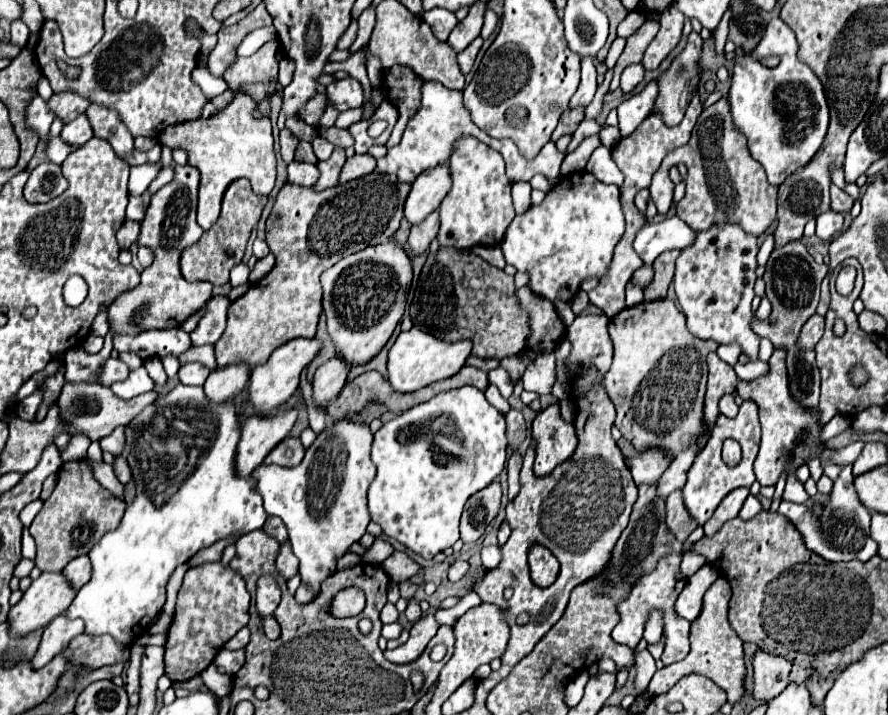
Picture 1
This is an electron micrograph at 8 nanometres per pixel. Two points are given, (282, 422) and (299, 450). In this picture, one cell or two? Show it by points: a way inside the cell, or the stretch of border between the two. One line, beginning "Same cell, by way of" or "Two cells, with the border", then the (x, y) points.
Two cells, with the border (264, 464), (265, 457), (267, 457), (267, 455), (269, 455), (269, 453), (279, 443), (281, 443), (283, 439), (285, 439), (285, 437), (289, 436)

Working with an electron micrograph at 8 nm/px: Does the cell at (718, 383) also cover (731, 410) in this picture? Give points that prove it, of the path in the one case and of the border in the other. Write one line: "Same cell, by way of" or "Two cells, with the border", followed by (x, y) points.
Two cells, with the border (720, 414), (718, 404), (719, 401), (722, 399), (722, 396), (729, 393), (733, 394)

